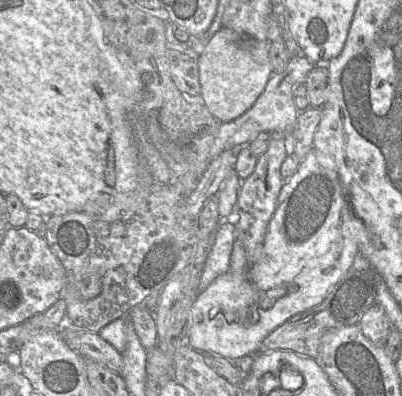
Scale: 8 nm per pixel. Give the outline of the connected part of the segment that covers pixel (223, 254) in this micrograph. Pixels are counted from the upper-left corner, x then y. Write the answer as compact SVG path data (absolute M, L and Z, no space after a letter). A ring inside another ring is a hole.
M222 220L202 271L199 292L204 291L218 276L230 270L234 241L235 225L228 220Z

